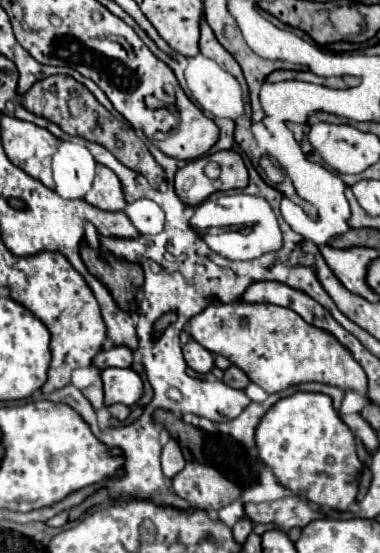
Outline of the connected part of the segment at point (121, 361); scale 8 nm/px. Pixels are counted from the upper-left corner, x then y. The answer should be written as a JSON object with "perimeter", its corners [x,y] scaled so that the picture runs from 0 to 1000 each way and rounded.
{"perimeter":[[[303,624],[287,635],[261,635],[245,649],[245,660],[255,660],[261,667],[345,664],[345,656],[350,656],[350,631],[329,624]]]}

